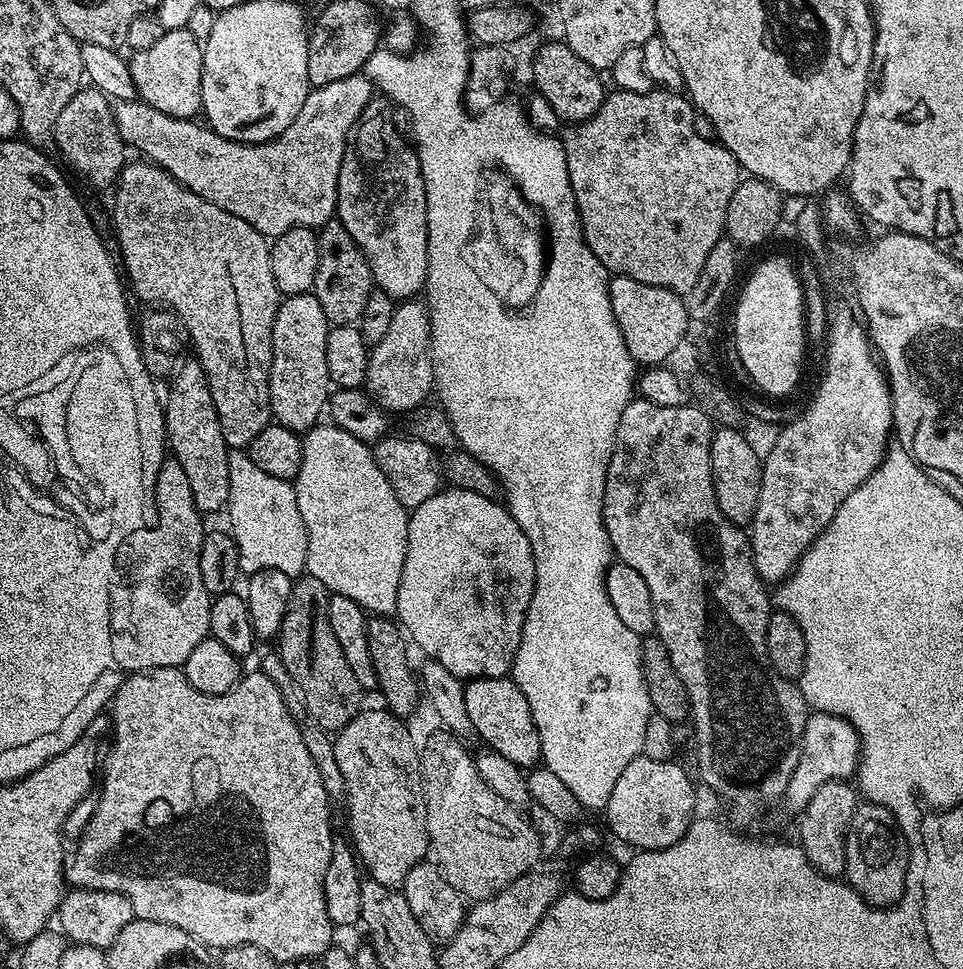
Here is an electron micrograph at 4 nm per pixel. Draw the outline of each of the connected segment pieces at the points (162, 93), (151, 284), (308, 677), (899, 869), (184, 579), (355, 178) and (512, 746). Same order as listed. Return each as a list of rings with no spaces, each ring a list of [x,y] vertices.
[[[188,27],[167,29],[154,46],[133,51],[128,65],[137,97],[154,106],[154,110],[162,110],[162,114],[170,118],[183,120],[193,119],[201,111],[204,50],[202,42],[190,34]]]
[[[151,162],[139,163],[125,163],[123,170],[120,172],[118,187],[115,189],[115,191],[117,190],[116,205],[112,208],[112,228],[116,231],[116,244],[120,247],[118,260],[122,265],[123,275],[126,277],[131,291],[132,288],[136,291],[138,299],[145,300],[148,306],[163,306],[165,309],[176,313],[176,317],[184,325],[191,347],[192,344],[196,347],[194,356],[195,359],[199,360],[208,379],[210,398],[214,398],[214,410],[218,410],[218,422],[224,431],[224,440],[228,443],[229,449],[247,449],[248,444],[254,442],[257,434],[272,420],[270,386],[268,385],[270,366],[272,365],[272,327],[282,297],[272,273],[272,250],[269,237],[264,236],[258,230],[254,230],[254,226],[250,226],[250,222],[246,222],[242,218],[234,218],[234,214],[206,202],[206,198],[194,194],[190,189],[185,188],[183,184],[179,184],[169,172],[164,172],[156,164]]]
[[[304,574],[293,583],[286,618],[280,627],[278,651],[286,670],[290,670],[290,678],[294,678],[304,696],[309,721],[335,734],[362,711],[362,686],[354,678],[354,670],[350,670],[350,662],[346,662],[346,654],[342,654],[342,646],[330,627],[329,595],[328,588],[313,576]]]
[[[861,803],[848,827],[846,867],[843,870],[847,884],[873,908],[890,908],[904,896],[909,855],[908,840],[900,833],[899,822],[894,818],[894,814],[890,814],[890,810],[886,810],[885,804]]]
[[[165,458],[162,466],[158,470],[158,478],[154,482],[154,499],[160,504],[160,528],[159,533],[154,540],[148,543],[148,555],[143,559],[143,568],[138,570],[138,575],[132,581],[132,600],[128,596],[116,596],[115,602],[115,619],[112,623],[115,629],[112,632],[113,656],[117,660],[117,665],[125,673],[144,672],[148,668],[180,668],[186,662],[186,658],[190,658],[190,653],[194,651],[194,646],[198,646],[198,642],[209,639],[210,633],[210,606],[213,597],[208,595],[206,586],[202,586],[202,574],[198,570],[198,558],[202,550],[202,542],[206,525],[204,525],[205,517],[196,509],[194,502],[194,490],[190,490],[190,481],[186,478],[186,473],[182,471],[182,466],[178,466],[178,462],[171,458]]]
[[[373,98],[353,126],[344,147],[342,166],[338,170],[336,216],[346,226],[350,238],[358,242],[372,271],[372,283],[396,302],[411,301],[425,291],[428,282],[428,215],[426,186],[422,178],[415,147],[402,137],[392,120],[394,108],[387,99]]]
[[[477,676],[475,680],[465,683],[464,693],[470,722],[474,722],[477,737],[481,741],[484,739],[491,751],[502,754],[502,758],[510,758],[510,762],[520,765],[524,770],[531,769],[541,759],[538,726],[534,726],[530,702],[526,702],[526,694],[522,694],[515,680],[508,676]]]

